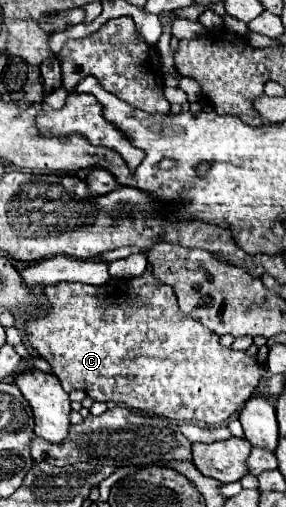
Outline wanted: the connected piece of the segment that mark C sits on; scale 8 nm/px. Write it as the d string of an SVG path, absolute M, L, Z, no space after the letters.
M150 264L144 274L136 278L110 278L102 286L58 282L54 286L46 286L44 296L50 306L42 312L28 314L24 322L26 336L38 356L52 366L52 372L60 378L66 392L84 390L96 402L112 400L130 410L220 426L252 396L266 376L266 362L260 364L256 356L252 358L246 352L222 348L218 334L206 330L206 326L194 322L194 318L186 318L178 308L174 290L152 276Z

